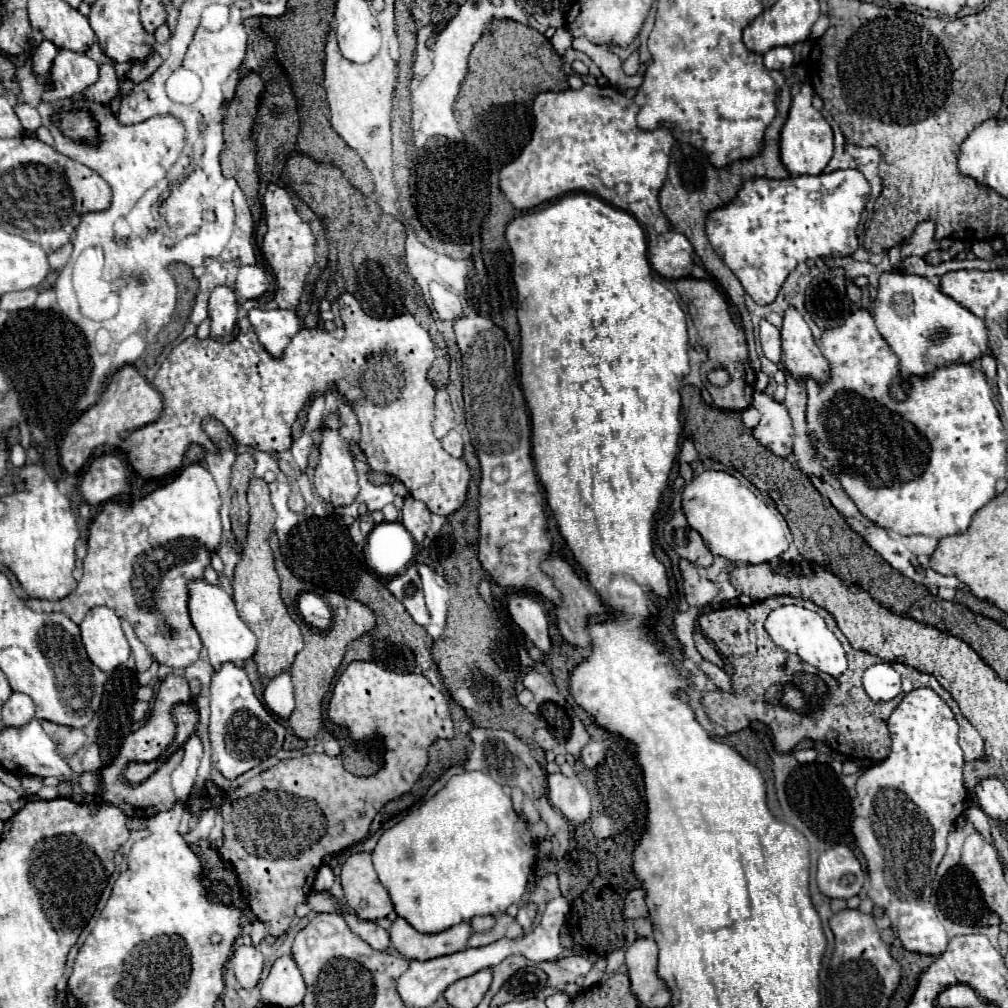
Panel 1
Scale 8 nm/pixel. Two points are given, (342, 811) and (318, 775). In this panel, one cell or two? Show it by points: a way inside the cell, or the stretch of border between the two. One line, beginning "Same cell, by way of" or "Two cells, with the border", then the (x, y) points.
Same cell, by way of (331, 791)

